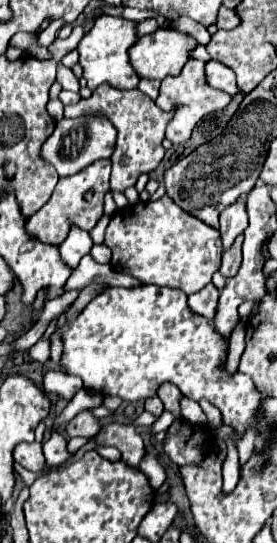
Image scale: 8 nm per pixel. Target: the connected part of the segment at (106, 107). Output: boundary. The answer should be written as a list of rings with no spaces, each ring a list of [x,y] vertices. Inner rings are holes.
[[[108,84],[98,86],[90,98],[82,98],[76,104],[64,107],[64,118],[78,118],[78,116],[104,116],[108,118],[114,128],[118,130],[116,148],[112,154],[112,176],[110,176],[110,190],[124,192],[126,188],[134,186],[140,174],[152,172],[160,160],[164,158],[164,130],[172,120],[172,110],[162,112],[146,94],[140,90],[118,90]]]

